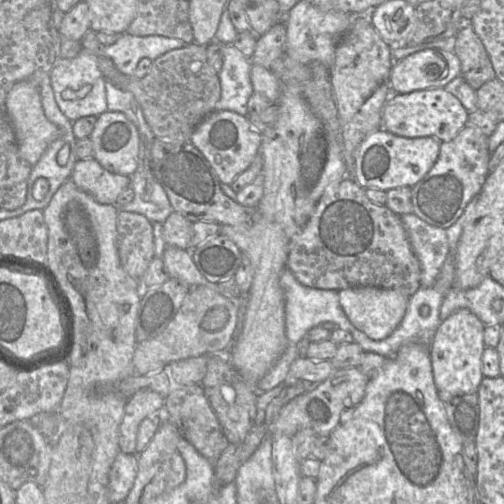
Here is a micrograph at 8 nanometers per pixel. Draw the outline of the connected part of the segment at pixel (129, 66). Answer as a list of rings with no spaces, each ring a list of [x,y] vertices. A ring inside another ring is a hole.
[[[123,33],[114,44],[103,47],[103,54],[114,62],[121,73],[132,76],[141,59],[154,61],[163,54],[186,45],[188,43],[181,39],[162,35],[135,36]]]

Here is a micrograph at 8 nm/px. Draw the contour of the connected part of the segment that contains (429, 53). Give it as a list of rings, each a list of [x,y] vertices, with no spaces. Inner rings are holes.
[[[427,49],[395,61],[390,72],[392,94],[430,88],[444,88],[461,75],[461,63],[454,52]]]

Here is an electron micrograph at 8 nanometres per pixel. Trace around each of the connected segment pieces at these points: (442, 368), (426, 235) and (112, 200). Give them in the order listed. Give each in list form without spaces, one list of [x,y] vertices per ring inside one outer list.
[[[462,308],[441,321],[429,347],[433,378],[438,392],[453,395],[477,393],[483,379],[484,325],[469,309]]]
[[[413,213],[400,217],[420,263],[421,287],[431,287],[449,253],[446,229],[430,225]]]
[[[94,158],[78,159],[70,179],[102,204],[116,204],[119,194],[131,184],[130,176],[110,172]]]

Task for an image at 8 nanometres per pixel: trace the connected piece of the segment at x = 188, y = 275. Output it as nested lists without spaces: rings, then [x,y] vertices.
[[[167,245],[162,259],[170,278],[178,279],[190,288],[207,284],[195,266],[190,251]]]

